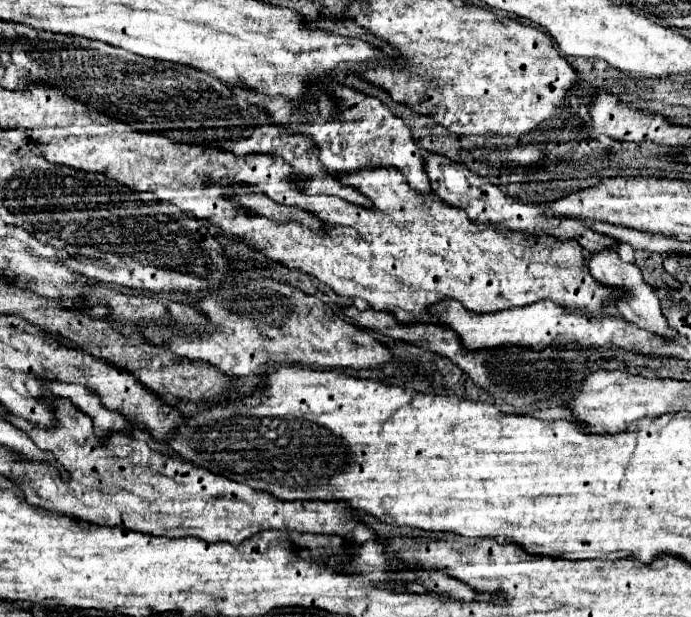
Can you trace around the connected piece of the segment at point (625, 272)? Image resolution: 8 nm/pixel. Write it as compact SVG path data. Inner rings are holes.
M603 249L603 251L591 255L591 259L589 259L589 273L591 273L591 277L597 283L601 283L605 287L617 287L617 289L623 289L627 293L627 297L619 297L615 301L617 303L617 309L621 311L621 315L627 321L631 321L633 325L643 327L647 331L655 331L659 335L665 335L667 339L671 339L675 335L675 331L667 325L665 317L661 315L661 303L659 303L653 287L649 287L643 281L643 275L641 275L639 267L635 267L633 263L623 263L613 249Z

